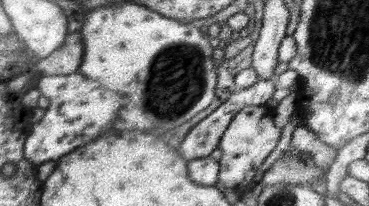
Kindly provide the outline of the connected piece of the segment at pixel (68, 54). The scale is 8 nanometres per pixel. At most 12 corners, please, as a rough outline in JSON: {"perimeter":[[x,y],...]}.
{"perimeter":[[79,30],[51,55],[37,60],[42,76],[71,75],[83,57]]}

